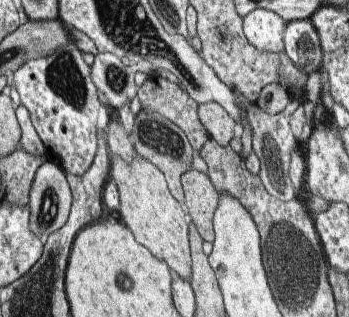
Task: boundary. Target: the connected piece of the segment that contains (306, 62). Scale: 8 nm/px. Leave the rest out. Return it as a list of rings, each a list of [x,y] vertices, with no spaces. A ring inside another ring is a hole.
[[[312,19],[286,23],[285,51],[297,68],[308,75],[321,70],[322,46]]]

